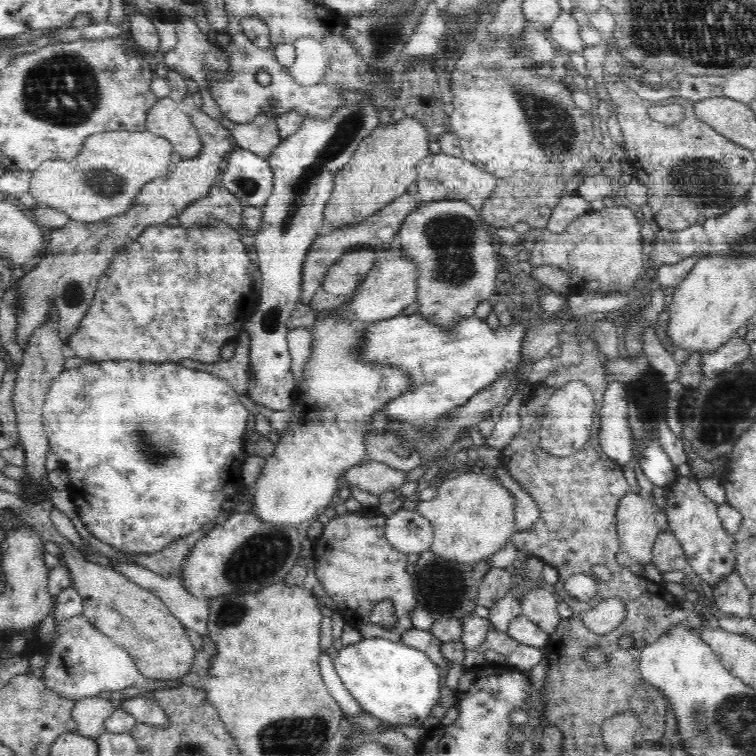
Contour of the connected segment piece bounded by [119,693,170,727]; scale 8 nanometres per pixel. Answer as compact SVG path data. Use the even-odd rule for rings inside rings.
M141 693L138 696L130 697L123 701L119 708L130 712L140 723L159 727L170 724L166 710L156 700L152 701L148 694Z

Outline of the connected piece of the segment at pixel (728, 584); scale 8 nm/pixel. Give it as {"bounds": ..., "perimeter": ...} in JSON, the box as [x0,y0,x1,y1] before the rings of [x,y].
{"bounds":[711,570,752,618],"perimeter":[[[736,570],[711,588],[714,598],[712,602],[721,610],[722,615],[736,614],[740,618],[750,617],[752,594]]]}

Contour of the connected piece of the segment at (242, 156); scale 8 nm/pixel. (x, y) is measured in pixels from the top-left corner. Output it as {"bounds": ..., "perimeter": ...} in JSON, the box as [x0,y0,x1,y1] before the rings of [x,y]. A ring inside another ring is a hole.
{"bounds":[218,148,273,208],"perimeter":[[[234,148],[225,159],[218,184],[240,199],[244,207],[256,206],[262,208],[272,194],[273,182],[273,170],[266,158],[243,148]]]}

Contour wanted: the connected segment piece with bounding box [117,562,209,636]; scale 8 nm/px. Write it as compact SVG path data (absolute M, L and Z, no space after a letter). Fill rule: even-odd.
M117 562L120 574L127 576L132 582L145 589L151 590L158 595L170 608L172 614L179 619L181 623L190 630L196 631L200 636L208 634L209 601L204 598L192 596L184 587L183 582L178 575L164 576L148 570L144 566L128 565L127 563Z

